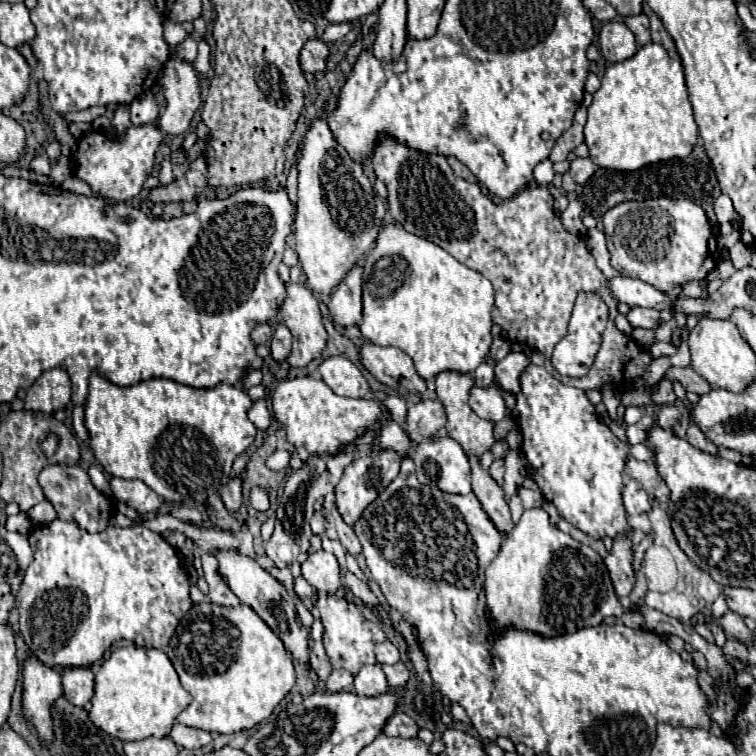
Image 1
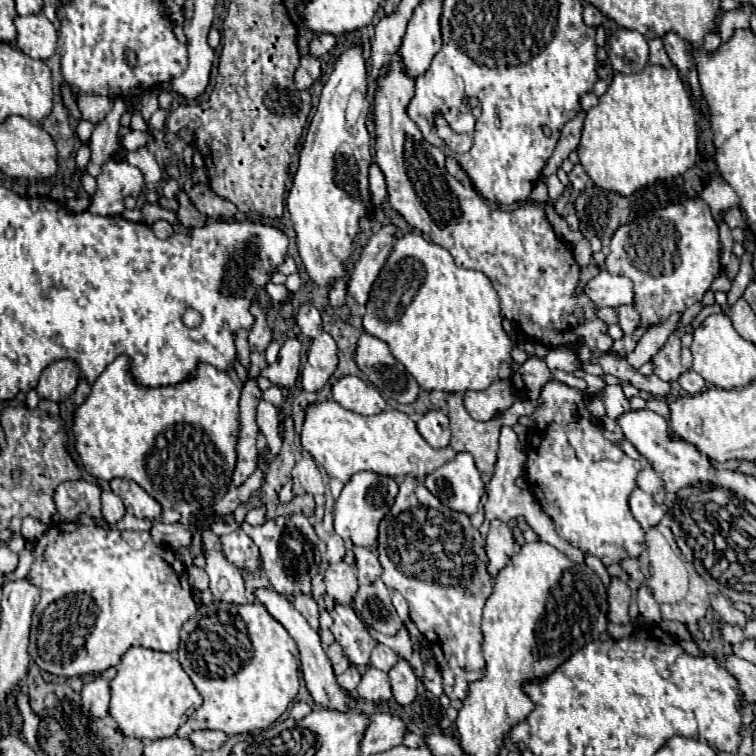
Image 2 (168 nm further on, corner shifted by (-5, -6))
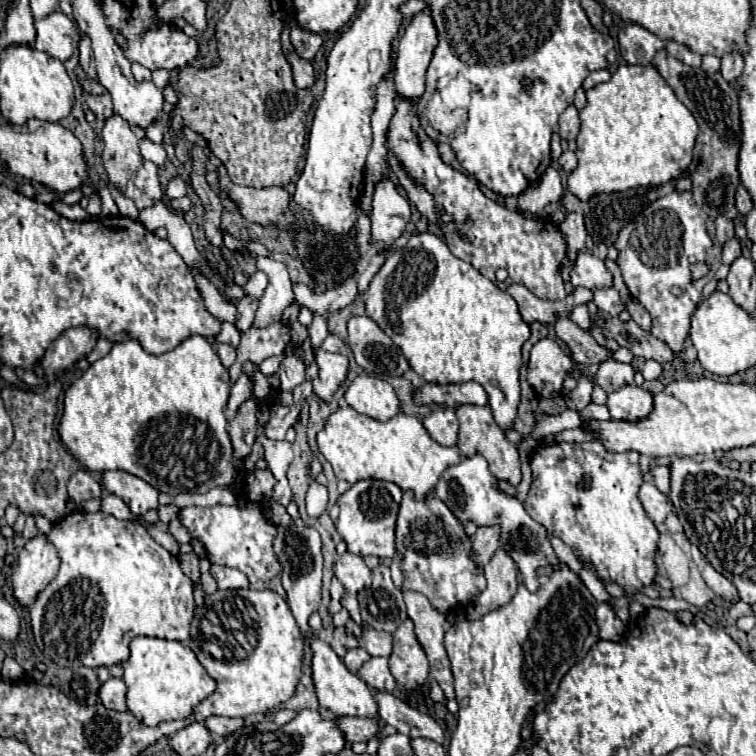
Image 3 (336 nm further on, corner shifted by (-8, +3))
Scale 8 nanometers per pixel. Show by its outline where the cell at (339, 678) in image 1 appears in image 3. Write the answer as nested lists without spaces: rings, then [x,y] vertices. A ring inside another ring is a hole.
[[[356,647],[356,649],[350,649],[346,655],[344,655],[344,665],[352,671],[352,673],[358,673],[360,671],[360,667],[362,667],[362,663],[364,661],[368,661],[370,659],[370,655],[366,653],[366,649],[362,649],[362,647]]]

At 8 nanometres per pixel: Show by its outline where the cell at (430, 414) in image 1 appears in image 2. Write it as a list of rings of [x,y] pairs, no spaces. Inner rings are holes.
[[[441,410],[427,412],[417,422],[417,430],[433,448],[445,448],[449,444],[449,418]]]

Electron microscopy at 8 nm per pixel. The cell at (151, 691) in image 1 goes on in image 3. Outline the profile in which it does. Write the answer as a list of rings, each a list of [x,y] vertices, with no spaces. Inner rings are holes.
[[[134,637],[130,643],[130,659],[124,663],[124,683],[128,685],[128,711],[146,725],[162,721],[186,719],[194,707],[216,689],[216,681],[206,673],[196,653],[180,641]]]

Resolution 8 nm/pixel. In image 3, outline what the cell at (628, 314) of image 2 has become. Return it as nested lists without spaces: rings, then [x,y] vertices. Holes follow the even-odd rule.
[[[614,287],[610,289],[594,289],[594,305],[600,309],[600,311],[606,311],[610,315],[618,315],[620,311],[624,311],[624,305],[620,301],[620,295]]]

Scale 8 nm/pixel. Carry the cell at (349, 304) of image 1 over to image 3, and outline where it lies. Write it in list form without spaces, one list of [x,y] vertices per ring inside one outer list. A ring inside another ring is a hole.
[[[386,175],[376,183],[370,219],[372,219],[372,239],[376,243],[384,243],[386,247],[392,245],[402,235],[406,223],[410,221],[408,199],[404,199],[398,193],[396,185]]]

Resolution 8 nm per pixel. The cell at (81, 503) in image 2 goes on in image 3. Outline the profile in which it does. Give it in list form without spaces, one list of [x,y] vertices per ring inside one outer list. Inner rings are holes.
[[[82,469],[76,471],[68,481],[68,495],[76,503],[92,499],[92,497],[100,497],[100,493],[102,493],[102,487]]]

